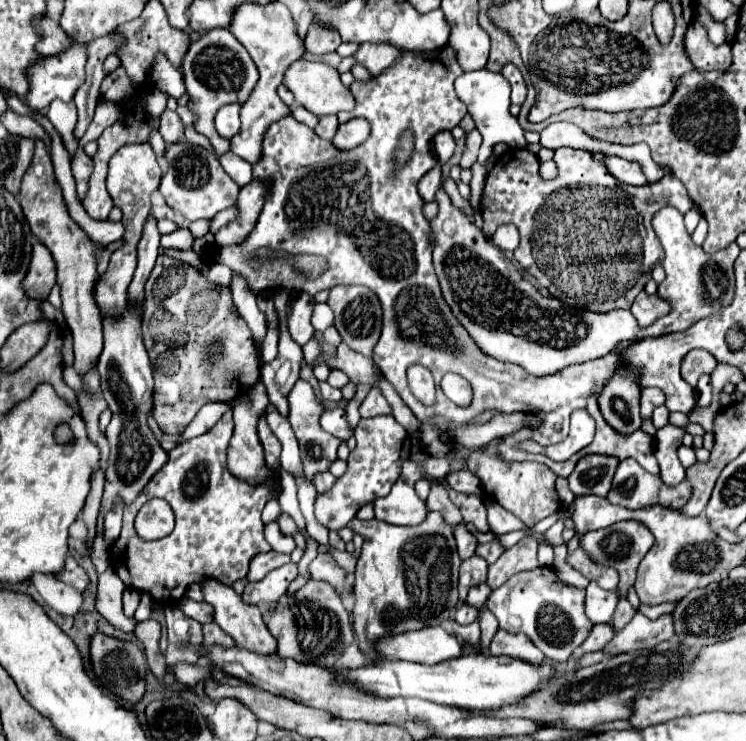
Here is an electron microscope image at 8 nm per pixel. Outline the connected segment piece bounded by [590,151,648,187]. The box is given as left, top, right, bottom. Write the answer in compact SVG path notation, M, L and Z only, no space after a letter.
M592 151L590 155L592 155L592 159L604 163L608 173L612 173L620 183L634 185L634 187L648 185L644 173L640 171L640 165L636 165L632 161L626 161L622 157L616 157L616 155L606 155L606 153L596 153L596 151Z

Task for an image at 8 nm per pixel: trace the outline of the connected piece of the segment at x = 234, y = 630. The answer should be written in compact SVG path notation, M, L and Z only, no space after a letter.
M212 579L202 585L202 593L204 593L206 603L210 603L214 607L214 623L218 623L218 627L236 641L236 647L244 647L248 651L256 651L258 655L276 653L276 639L270 635L270 631L268 631L258 607L242 603L242 597L236 595L232 587L222 585L218 581L212 581Z

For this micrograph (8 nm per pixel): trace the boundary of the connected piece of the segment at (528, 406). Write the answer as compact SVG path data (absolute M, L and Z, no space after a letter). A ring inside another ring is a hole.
M444 45L432 53L424 51L420 55L420 61L414 59L414 63L412 51L400 53L402 55L380 75L374 75L368 81L356 79L350 85L356 107L348 115L340 113L338 121L343 124L353 118L364 117L370 123L370 137L360 147L344 153L332 153L330 157L304 157L304 125L298 125L296 129L292 129L292 133L284 131L280 133L280 137L276 133L276 123L270 125L264 135L262 159L252 167L254 179L260 177L268 183L268 195L260 219L242 245L222 247L220 255L210 255L208 261L220 261L233 272L246 277L254 293L280 287L316 295L318 291L326 291L338 285L370 287L378 295L384 309L384 329L380 341L374 347L372 359L418 419L444 415L454 423L464 425L484 409L498 409L500 413L538 413L544 417L544 425L540 429L522 429L502 439L502 459L538 461L548 465L556 475L568 477L580 457L588 453L598 453L616 457L620 461L632 457L648 473L660 477L660 469L654 457L653 437L641 429L629 437L612 431L612 427L604 421L598 409L596 397L616 369L616 355L606 355L594 361L586 361L582 365L570 365L554 375L534 377L518 365L500 363L492 357L486 357L448 309L432 267L432 233L430 223L420 211L424 201L418 195L416 185L420 177L438 163L432 151L432 137L440 131L454 129L468 113L464 103L460 103L454 93L454 81L464 71L460 69L456 51L450 45ZM404 131L412 131L414 149L404 167L396 171L398 135L402 137ZM344 169L360 169L364 171L364 177L344 179ZM262 247L288 255L324 257L328 261L328 267L320 277L307 279L281 258L259 264L256 252ZM412 363L422 363L432 371L436 381L434 407L424 407L424 403L420 403L408 389L406 369ZM448 371L466 377L472 385L474 397L468 407L460 407L448 401L440 391L440 379ZM576 409L586 409L594 417L596 437L588 447L572 455L568 461L556 463L546 455L534 455L518 449L518 443L524 441L536 441L538 445L554 445L564 441L568 435L570 415Z

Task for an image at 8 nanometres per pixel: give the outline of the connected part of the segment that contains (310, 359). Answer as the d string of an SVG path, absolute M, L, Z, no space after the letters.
M310 339L304 347L304 359L306 359L306 365L310 365L310 367L314 367L316 365L316 359L318 359L318 355L320 355L320 347L314 343L314 339Z

